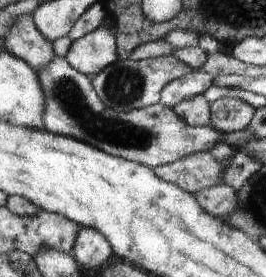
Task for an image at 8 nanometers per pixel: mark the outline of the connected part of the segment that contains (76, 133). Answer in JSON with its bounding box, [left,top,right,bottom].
[39,57,222,170]

